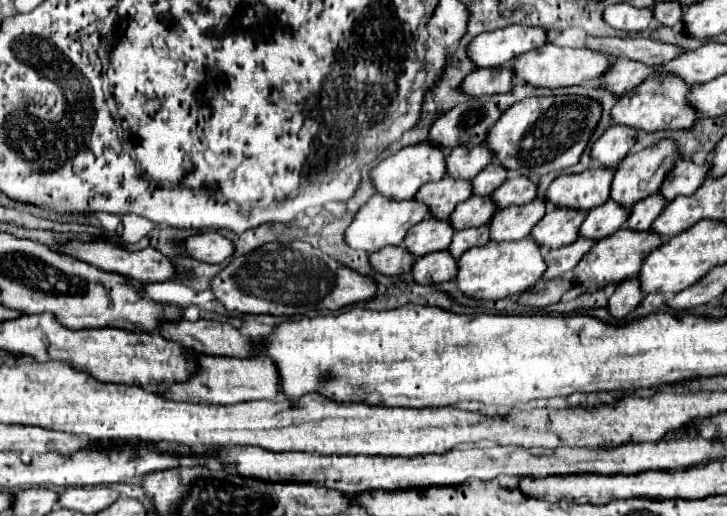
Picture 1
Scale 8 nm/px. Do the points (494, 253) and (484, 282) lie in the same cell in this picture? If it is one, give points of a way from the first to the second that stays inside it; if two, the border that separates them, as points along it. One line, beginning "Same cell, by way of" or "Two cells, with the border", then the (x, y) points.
Same cell, by way of (490, 269)

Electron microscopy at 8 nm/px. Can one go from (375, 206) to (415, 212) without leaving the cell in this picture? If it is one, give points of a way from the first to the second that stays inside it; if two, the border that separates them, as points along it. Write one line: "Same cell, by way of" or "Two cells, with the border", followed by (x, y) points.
Same cell, by way of (418, 208)

